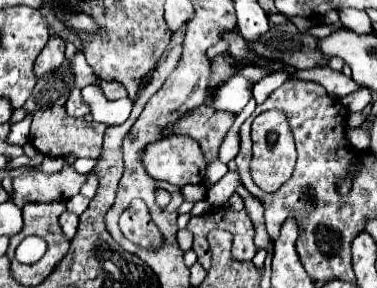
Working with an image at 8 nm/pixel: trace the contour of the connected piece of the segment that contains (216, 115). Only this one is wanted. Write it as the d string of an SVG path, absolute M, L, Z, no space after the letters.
M203 104L199 108L185 112L179 120L175 120L169 128L165 128L163 136L171 136L171 134L191 136L193 140L199 142L205 160L213 162L217 160L223 138L227 136L233 122L235 122L235 114L205 108Z

